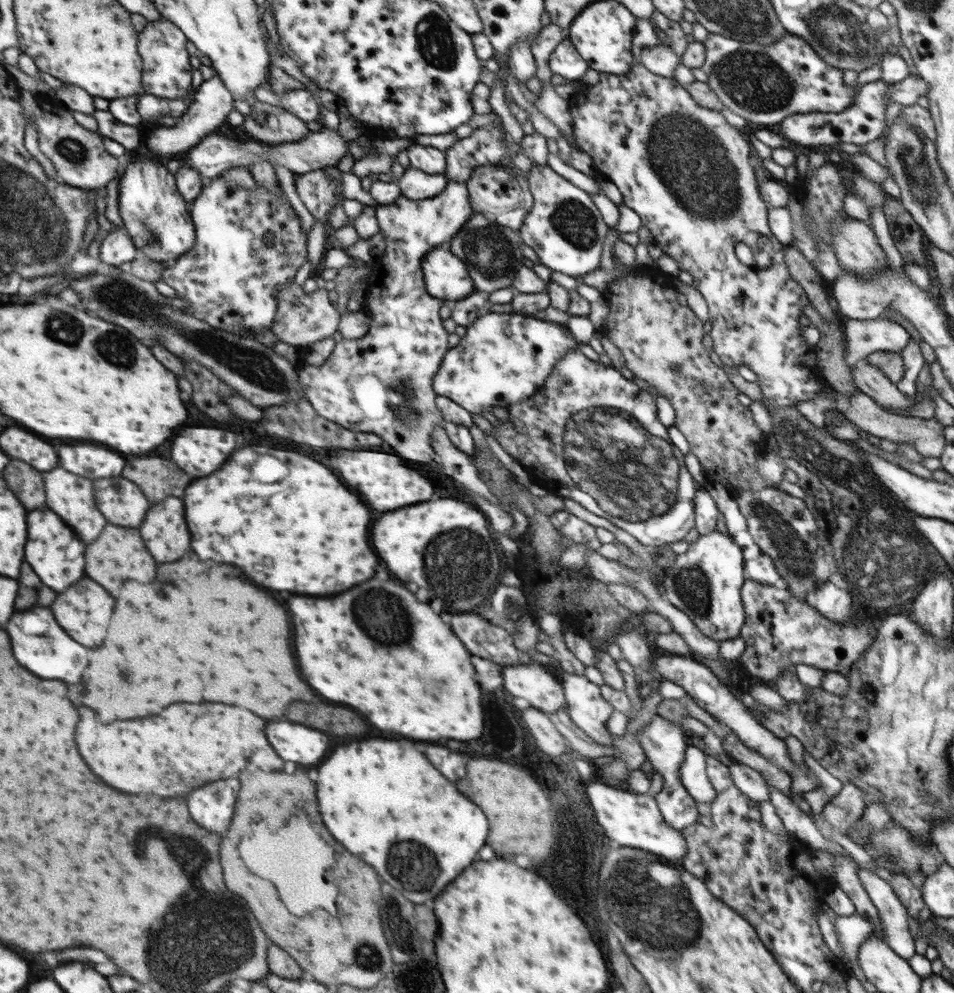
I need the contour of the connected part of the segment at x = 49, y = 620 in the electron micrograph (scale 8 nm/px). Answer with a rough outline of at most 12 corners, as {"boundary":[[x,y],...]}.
{"boundary":[[46,608],[46,634],[24,634],[10,618],[18,662],[46,680],[80,682],[88,650]]}

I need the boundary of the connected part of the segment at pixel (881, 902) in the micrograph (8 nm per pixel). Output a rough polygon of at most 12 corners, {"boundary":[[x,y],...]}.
{"boundary":[[858,868],[857,875],[883,922],[884,940],[912,958],[915,940],[907,909],[889,882]]}

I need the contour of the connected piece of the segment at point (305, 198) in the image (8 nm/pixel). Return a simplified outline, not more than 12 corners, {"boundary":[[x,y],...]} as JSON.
{"boundary":[[324,169],[294,174],[300,199],[326,223],[343,186]]}

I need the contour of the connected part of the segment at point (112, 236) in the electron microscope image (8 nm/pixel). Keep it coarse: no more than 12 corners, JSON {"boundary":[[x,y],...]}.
{"boundary":[[115,227],[101,242],[99,259],[112,266],[133,261],[136,245]]}

